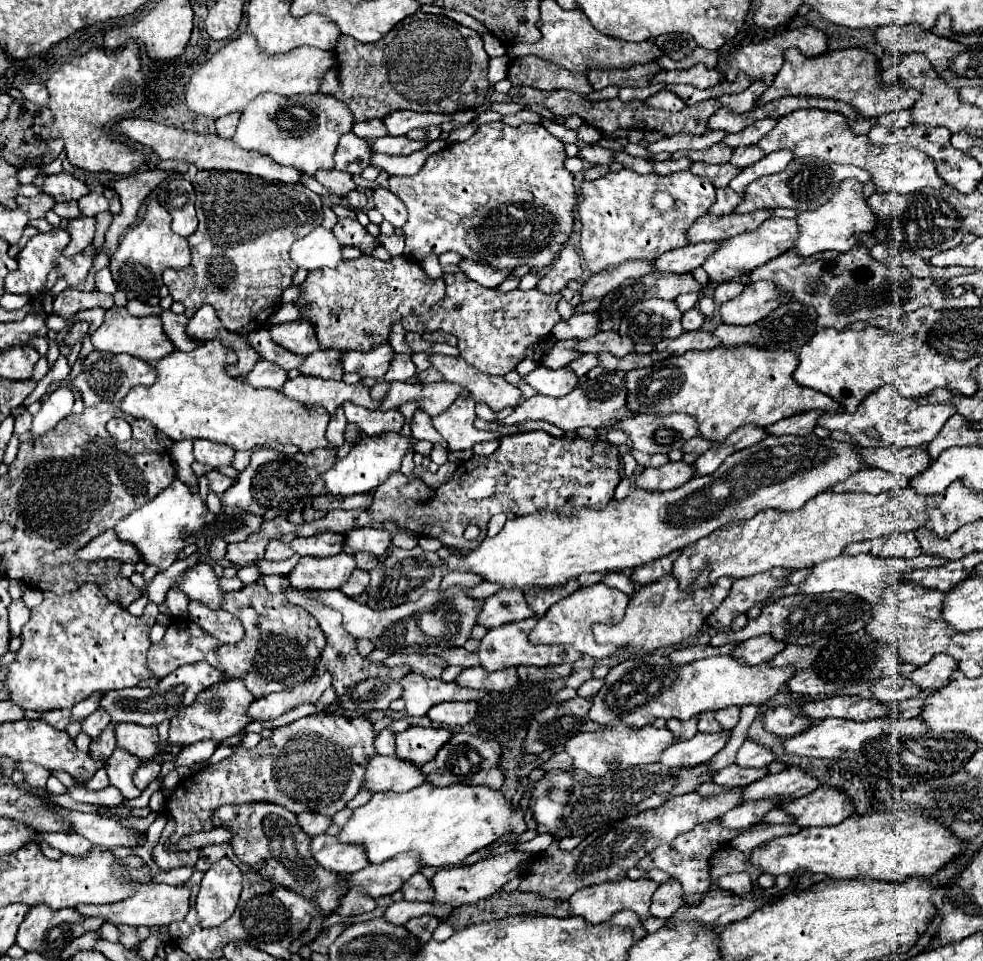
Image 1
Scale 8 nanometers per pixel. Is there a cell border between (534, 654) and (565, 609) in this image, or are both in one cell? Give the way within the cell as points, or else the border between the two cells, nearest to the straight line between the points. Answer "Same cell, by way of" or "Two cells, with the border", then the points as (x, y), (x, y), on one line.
Two cells, with the border (538, 618), (537, 624), (528, 636), (528, 640), (532, 644), (572, 645), (577, 651), (582, 653), (582, 656)

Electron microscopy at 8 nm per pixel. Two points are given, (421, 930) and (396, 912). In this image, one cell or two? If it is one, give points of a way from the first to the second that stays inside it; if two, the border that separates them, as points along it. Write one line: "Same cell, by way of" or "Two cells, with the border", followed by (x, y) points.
Two cells, with the border (405, 926), (405, 923), (407, 923), (407, 921), (410, 921), (415, 917), (426, 914), (434, 915), (435, 917), (441, 919)

